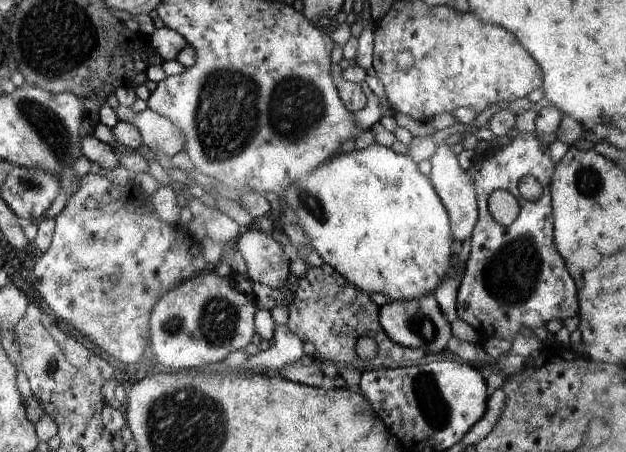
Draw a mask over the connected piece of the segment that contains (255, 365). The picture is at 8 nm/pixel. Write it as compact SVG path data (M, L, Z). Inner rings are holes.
M276 325L274 332L274 344L266 351L259 351L257 355L249 355L249 360L246 366L238 370L247 368L253 370L256 374L268 374L273 370L277 372L281 370L285 364L297 363L305 360L304 343L296 334L293 334L287 325Z

